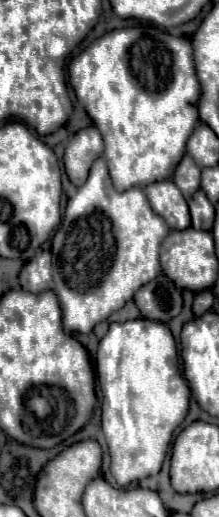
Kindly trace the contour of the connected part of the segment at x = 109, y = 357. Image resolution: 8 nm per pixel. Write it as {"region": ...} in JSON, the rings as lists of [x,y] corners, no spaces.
{"region":[[[148,318],[110,324],[98,346],[96,374],[104,396],[102,430],[110,448],[110,470],[118,486],[156,476],[174,430],[188,414],[190,402],[190,388],[180,374],[178,350],[170,328]]]}

